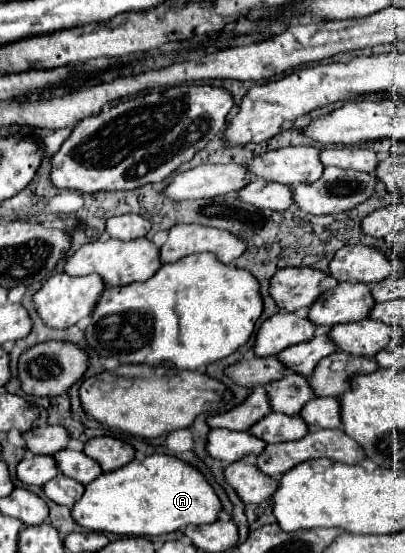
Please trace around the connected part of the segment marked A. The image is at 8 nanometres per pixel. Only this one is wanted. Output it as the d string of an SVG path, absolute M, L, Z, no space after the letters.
M153 453L143 461L131 461L121 469L103 473L85 485L83 497L73 505L73 519L89 529L115 535L165 535L187 525L203 525L219 519L221 501L205 475L179 457Z

